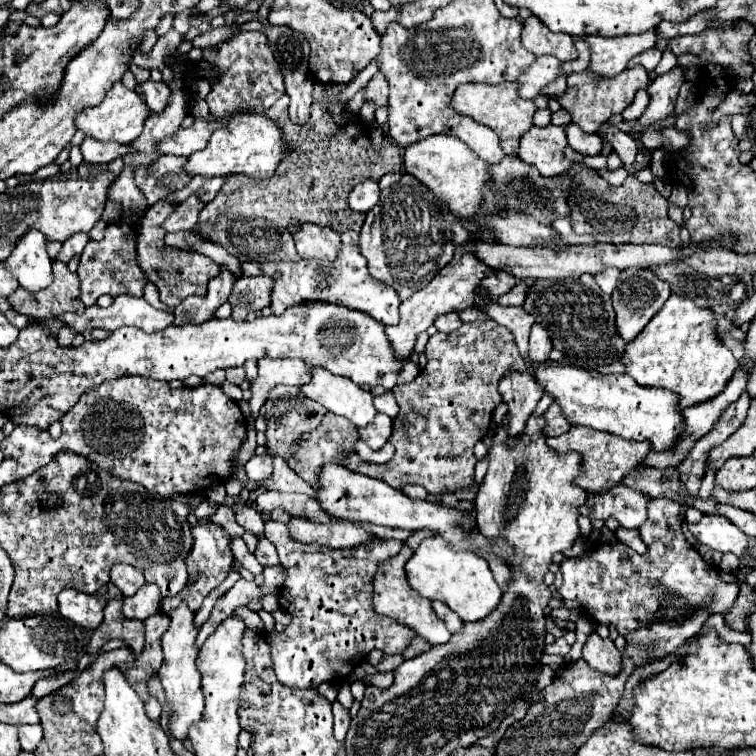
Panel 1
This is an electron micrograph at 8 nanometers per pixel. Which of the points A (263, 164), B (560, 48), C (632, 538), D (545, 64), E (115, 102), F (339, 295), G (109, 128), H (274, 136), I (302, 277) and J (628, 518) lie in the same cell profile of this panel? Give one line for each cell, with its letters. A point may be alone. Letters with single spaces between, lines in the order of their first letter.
A H
B
C
D
E G
F I
J

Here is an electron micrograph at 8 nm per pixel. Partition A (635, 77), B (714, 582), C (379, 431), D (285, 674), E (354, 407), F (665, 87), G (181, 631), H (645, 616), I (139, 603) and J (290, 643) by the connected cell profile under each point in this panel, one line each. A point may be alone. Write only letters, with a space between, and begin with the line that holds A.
A
B H
C
D J
E
F
G
I

